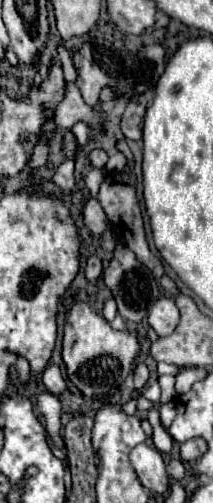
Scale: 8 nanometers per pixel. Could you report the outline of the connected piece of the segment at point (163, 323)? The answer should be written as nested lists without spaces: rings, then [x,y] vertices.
[[[170,296],[160,298],[150,308],[150,314],[148,314],[148,322],[156,330],[158,336],[172,334],[174,328],[178,326],[178,320],[180,320],[180,314],[178,314],[178,308],[176,308],[176,304],[174,304],[174,300]]]

